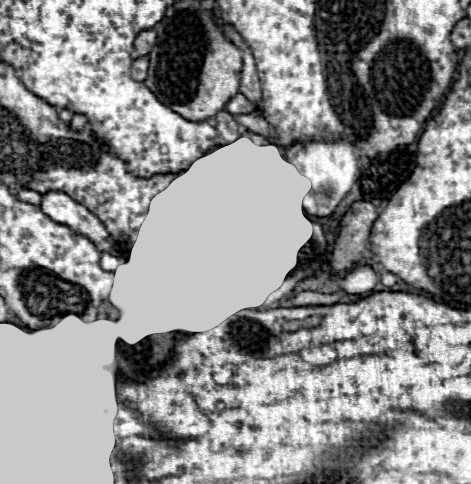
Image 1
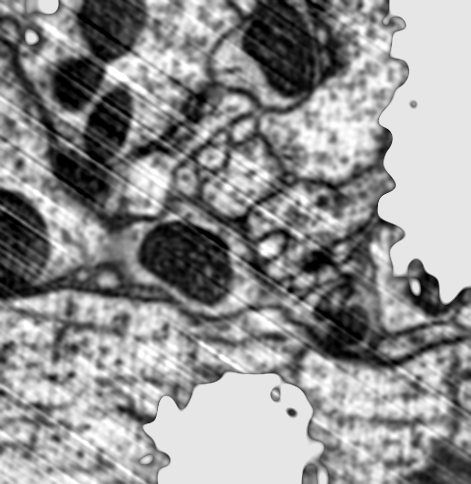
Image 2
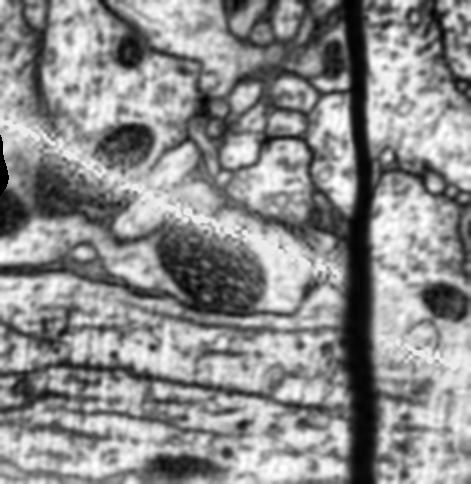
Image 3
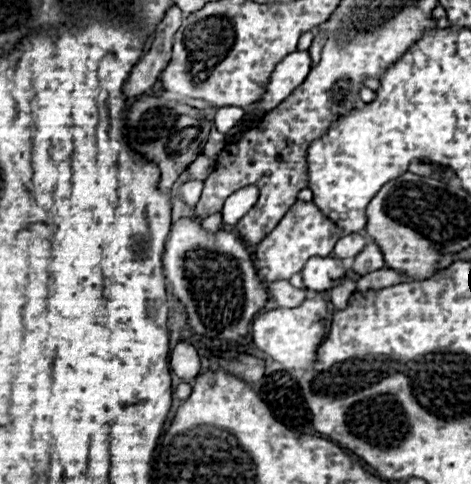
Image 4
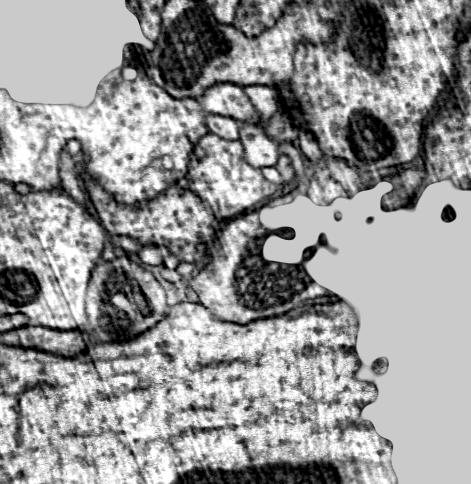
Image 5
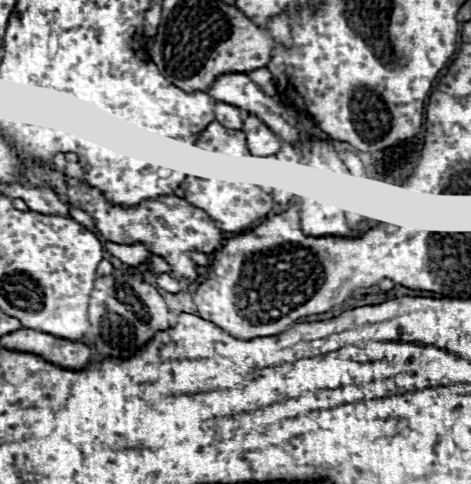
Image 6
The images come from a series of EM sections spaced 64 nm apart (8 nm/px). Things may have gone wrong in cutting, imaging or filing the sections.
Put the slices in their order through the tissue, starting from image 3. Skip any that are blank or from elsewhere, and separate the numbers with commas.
3, 5, 6, 2, 4, 1

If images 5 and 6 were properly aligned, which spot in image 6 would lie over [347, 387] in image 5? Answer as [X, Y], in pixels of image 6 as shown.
[345, 398]

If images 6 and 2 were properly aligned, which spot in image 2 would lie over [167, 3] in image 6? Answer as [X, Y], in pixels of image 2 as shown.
[306, 17]

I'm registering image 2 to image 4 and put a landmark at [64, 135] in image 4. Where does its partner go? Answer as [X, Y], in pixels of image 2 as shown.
[322, 424]

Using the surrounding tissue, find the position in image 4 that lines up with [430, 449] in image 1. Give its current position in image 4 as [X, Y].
[9, 413]

